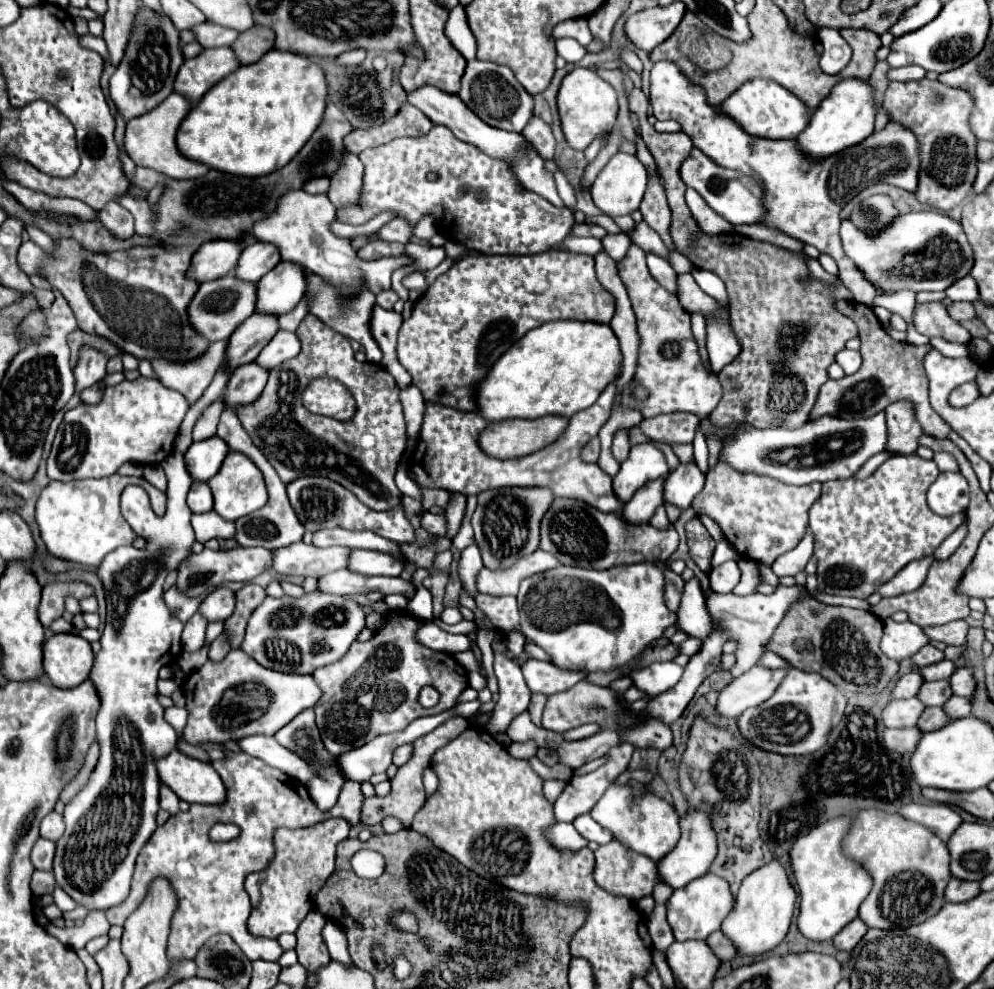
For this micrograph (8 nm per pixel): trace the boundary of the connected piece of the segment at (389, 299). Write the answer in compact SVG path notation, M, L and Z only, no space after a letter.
M387 289L387 291L381 291L377 295L377 305L383 307L383 309L393 309L395 301L399 301L399 295L393 291L393 289Z

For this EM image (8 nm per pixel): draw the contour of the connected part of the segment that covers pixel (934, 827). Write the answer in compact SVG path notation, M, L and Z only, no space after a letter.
M909 803L909 805L903 805L899 813L909 821L925 825L927 829L937 833L937 837L943 841L949 841L953 831L963 823L961 815L955 809L941 803L933 803L933 805Z

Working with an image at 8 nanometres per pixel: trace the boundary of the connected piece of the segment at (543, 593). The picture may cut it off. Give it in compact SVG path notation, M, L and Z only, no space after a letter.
M655 563L619 565L603 571L561 565L545 573L525 577L521 581L517 593L521 629L525 637L533 639L541 649L545 649L553 657L553 663L557 667L609 671L625 663L637 661L639 653L649 645L649 641L657 641L669 625L675 625L677 617L665 605L663 585L663 571Z

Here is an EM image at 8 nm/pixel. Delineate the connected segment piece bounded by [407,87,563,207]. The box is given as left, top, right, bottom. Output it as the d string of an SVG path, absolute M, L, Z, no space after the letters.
M435 87L415 89L413 93L407 95L407 101L409 101L411 105L415 105L417 109L421 109L435 125L445 125L445 127L449 127L449 129L455 133L457 139L461 139L461 141L465 141L465 143L473 143L477 149L481 149L483 153L487 153L487 155L493 157L493 159L505 159L505 163L509 163L509 167L513 169L513 175L517 177L517 181L519 181L525 189L533 191L533 193L537 193L537 195L541 195L541 197L545 197L547 201L551 201L551 203L557 205L557 207L563 205L561 197L557 195L557 187L555 187L555 181L553 181L553 173L547 173L547 171L545 171L543 159L535 153L535 149L531 149L529 141L527 141L523 135L519 135L519 133L509 133L509 131L503 131L503 129L497 129L497 127L487 125L487 123L481 121L473 111L469 111L469 107L467 107L457 95L449 95L449 93L445 93L445 91L441 93L441 89L435 89Z

